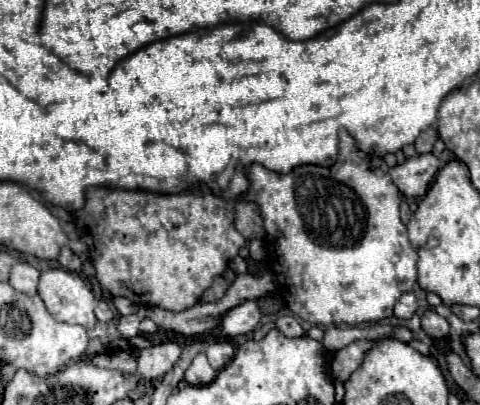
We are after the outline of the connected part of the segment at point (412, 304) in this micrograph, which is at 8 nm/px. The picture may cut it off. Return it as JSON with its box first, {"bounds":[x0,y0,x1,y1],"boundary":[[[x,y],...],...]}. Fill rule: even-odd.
{"bounds":[394,292,418,320],"boundary":[[[406,292],[402,294],[398,300],[396,300],[396,306],[394,306],[394,316],[400,318],[400,320],[408,320],[418,308],[418,298],[414,292]]]}

